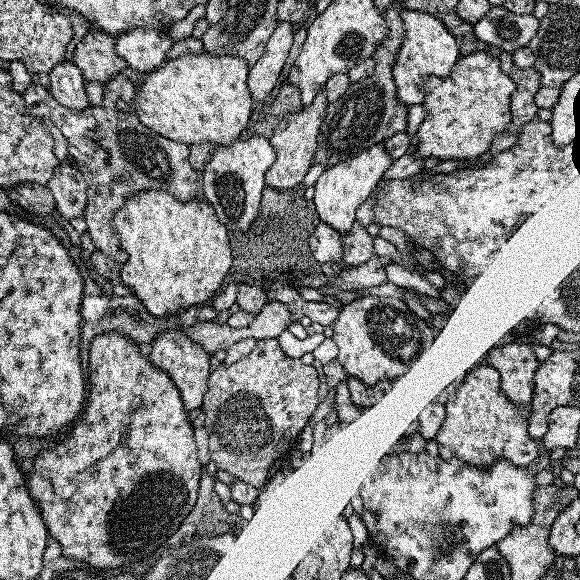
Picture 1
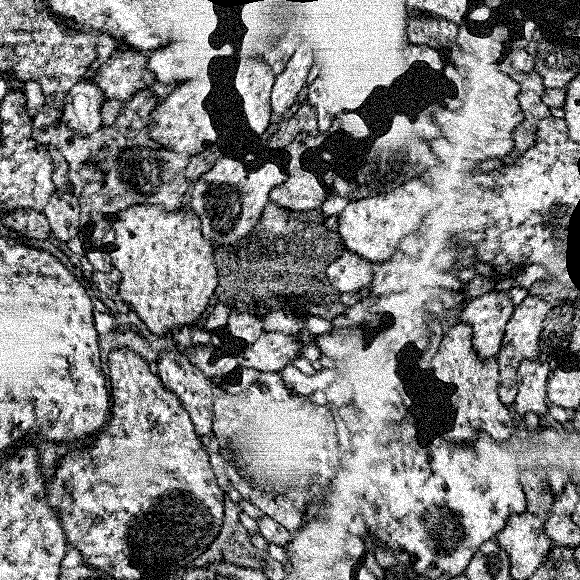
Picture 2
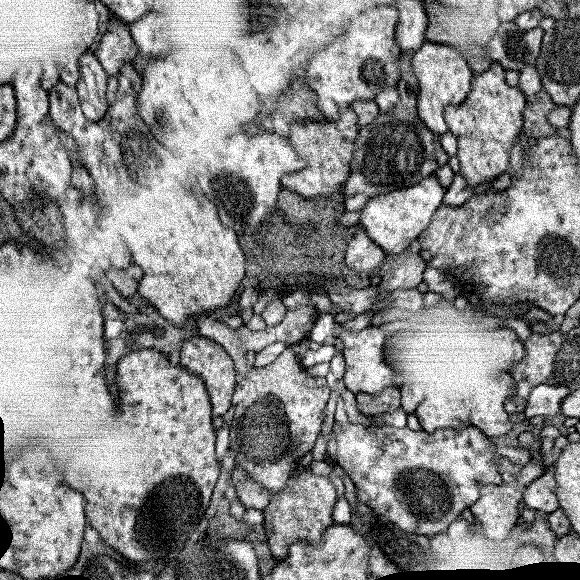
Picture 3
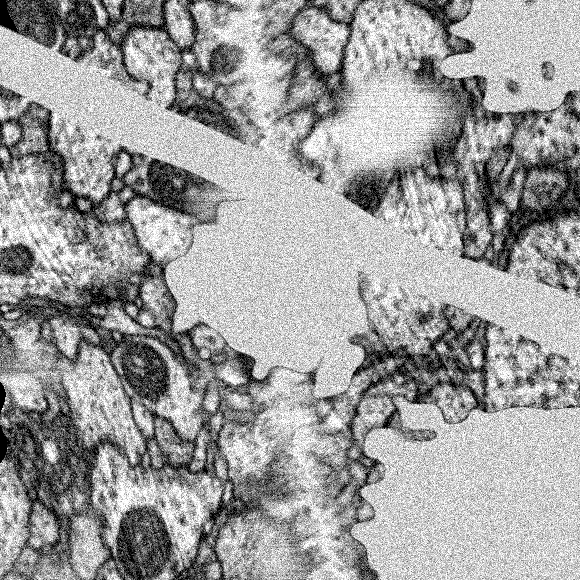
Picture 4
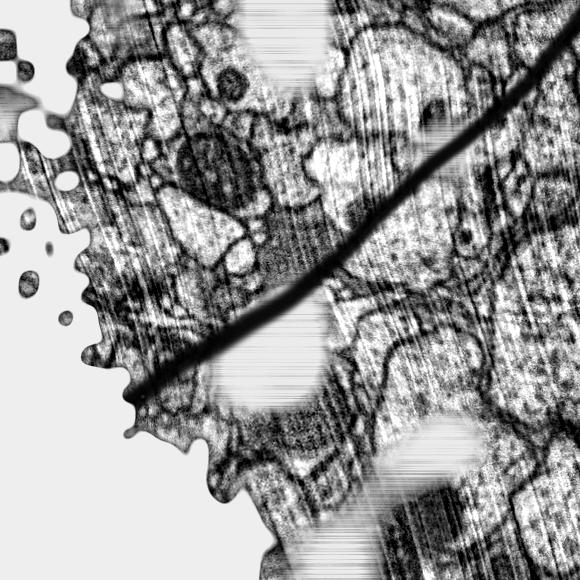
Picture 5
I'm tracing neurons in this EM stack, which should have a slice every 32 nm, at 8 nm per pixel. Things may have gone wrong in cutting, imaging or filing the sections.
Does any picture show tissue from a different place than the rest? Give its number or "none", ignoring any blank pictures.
none

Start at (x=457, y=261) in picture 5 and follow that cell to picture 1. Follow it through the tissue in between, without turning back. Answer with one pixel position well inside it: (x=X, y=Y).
(x=110, y=268)

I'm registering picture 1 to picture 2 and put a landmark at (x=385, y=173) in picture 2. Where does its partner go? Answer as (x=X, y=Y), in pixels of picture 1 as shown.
(x=357, y=137)

